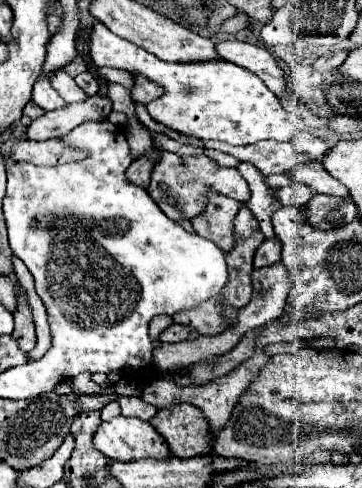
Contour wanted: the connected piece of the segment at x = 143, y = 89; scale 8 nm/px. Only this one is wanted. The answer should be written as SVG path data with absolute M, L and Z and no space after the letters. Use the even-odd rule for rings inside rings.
M135 76L135 86L131 90L131 98L133 102L139 102L139 104L149 104L153 102L155 98L159 98L163 94L163 88L153 84L151 80L143 78L143 76Z

